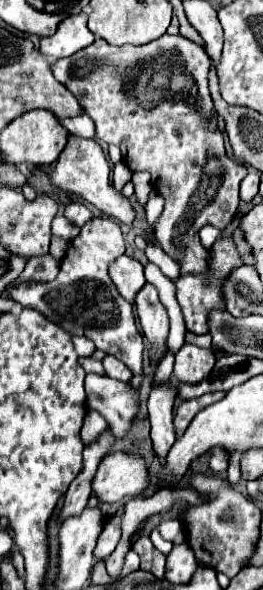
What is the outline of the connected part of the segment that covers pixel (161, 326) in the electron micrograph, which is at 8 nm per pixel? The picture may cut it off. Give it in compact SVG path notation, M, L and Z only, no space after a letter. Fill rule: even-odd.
M145 284L137 298L135 298L137 314L143 326L143 332L149 342L149 364L157 366L163 356L169 352L167 348L167 334L169 334L169 316L167 310L161 306L161 300L155 292L153 284Z

